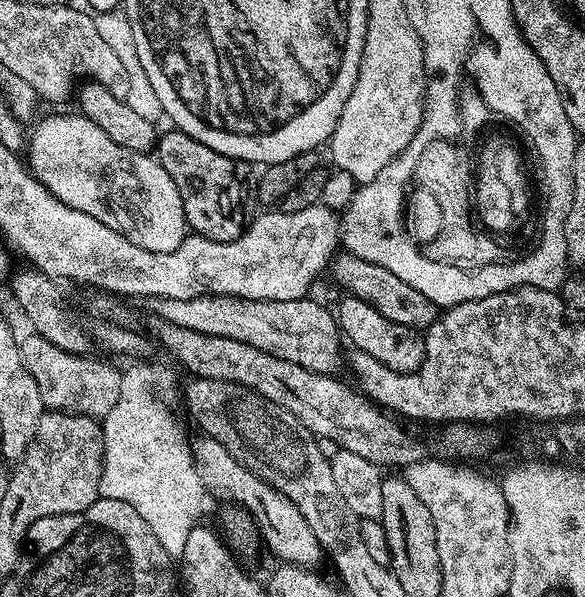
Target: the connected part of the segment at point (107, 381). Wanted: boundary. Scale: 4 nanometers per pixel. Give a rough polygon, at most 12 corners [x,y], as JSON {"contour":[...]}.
{"contour":[[36,334],[21,357],[46,409],[104,418],[122,369]]}

